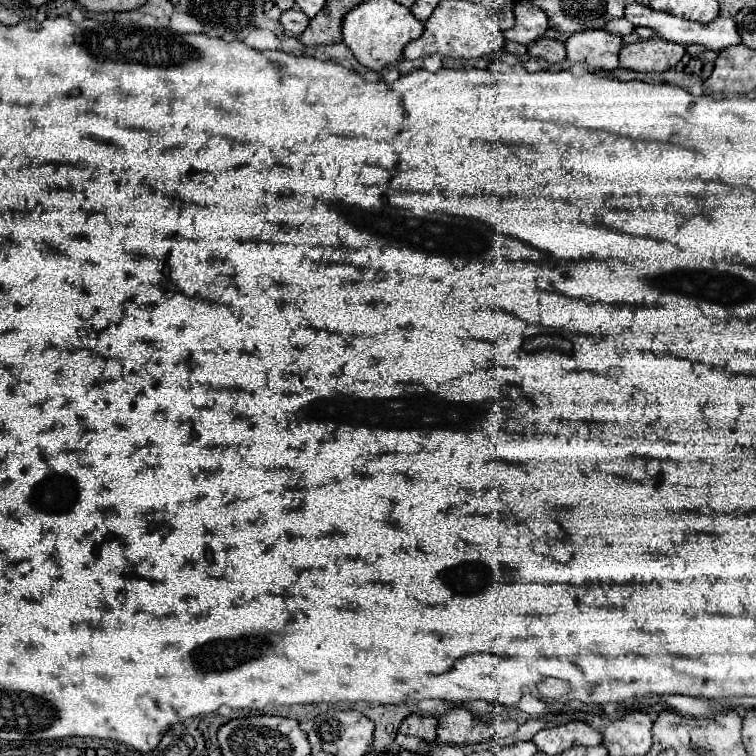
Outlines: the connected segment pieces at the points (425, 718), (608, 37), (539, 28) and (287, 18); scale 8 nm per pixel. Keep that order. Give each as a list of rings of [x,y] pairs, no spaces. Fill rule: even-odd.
[[[411,713],[409,717],[403,719],[399,733],[409,735],[409,737],[421,737],[425,741],[433,741],[437,737],[437,717],[433,715],[421,715],[421,713]]]
[[[585,31],[573,33],[567,39],[567,59],[573,63],[585,63],[591,69],[615,71],[619,67],[619,51],[623,37],[609,31]]]
[[[519,1],[515,5],[515,27],[505,33],[509,41],[529,45],[535,39],[541,39],[547,31],[547,15],[529,1]]]
[[[299,9],[283,11],[283,15],[281,15],[279,21],[293,35],[301,35],[307,29],[307,25],[309,25],[309,17],[305,17],[305,13],[301,13]]]

